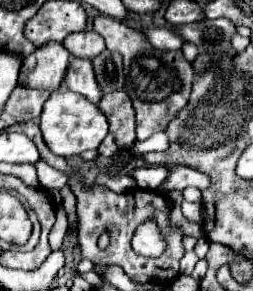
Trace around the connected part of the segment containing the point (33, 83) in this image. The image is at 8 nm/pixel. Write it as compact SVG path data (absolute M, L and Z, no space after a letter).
M49 42L27 56L19 70L19 86L37 90L57 90L67 70L69 52L59 42Z

